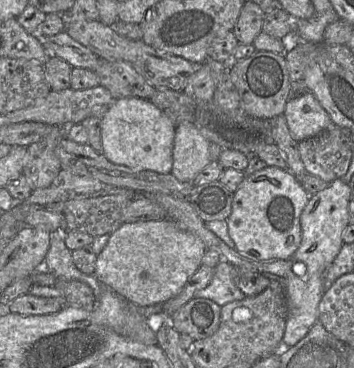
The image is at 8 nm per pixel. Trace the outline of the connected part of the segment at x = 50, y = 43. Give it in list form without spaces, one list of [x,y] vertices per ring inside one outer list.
[[[64,30],[53,36],[38,36],[38,39],[44,43],[50,57],[55,56],[65,60],[73,68],[95,71],[99,65],[99,57]]]

